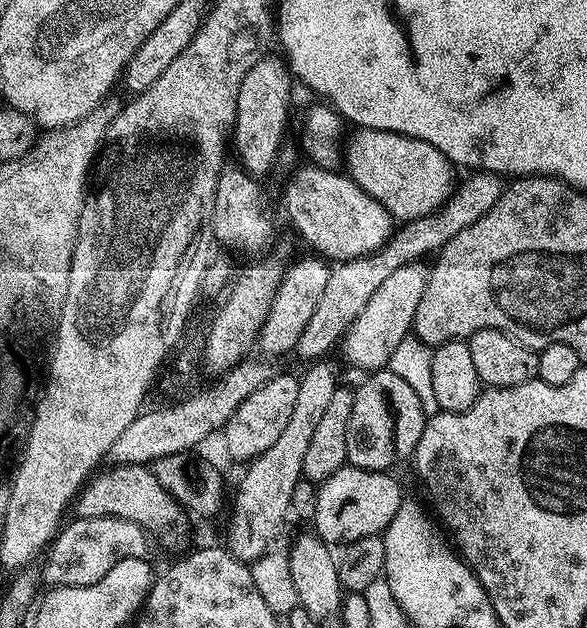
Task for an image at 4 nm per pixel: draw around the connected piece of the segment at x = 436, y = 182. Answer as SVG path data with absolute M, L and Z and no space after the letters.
M371 127L361 128L353 133L355 135L351 139L349 136L348 144L344 149L345 170L350 178L356 181L356 185L360 185L360 189L368 193L368 197L384 205L391 219L405 221L424 217L445 206L456 186L456 178L454 179L456 168L448 157L444 157L444 153L440 153L440 149L436 149L436 145L428 145L428 141L420 141L416 137L391 131L377 131Z

